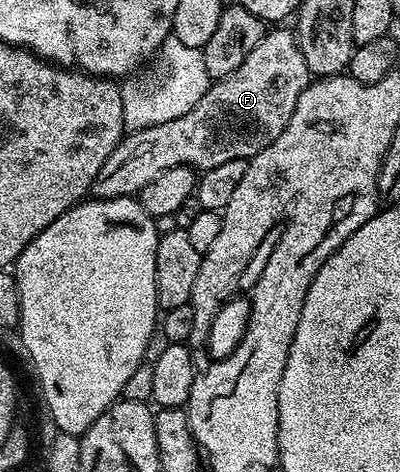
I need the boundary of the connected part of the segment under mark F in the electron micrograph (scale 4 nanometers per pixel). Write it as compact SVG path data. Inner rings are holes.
M293 30L270 31L244 57L240 69L211 82L198 100L180 115L162 122L151 122L139 131L131 131L96 173L89 194L95 199L124 199L137 196L152 177L164 169L192 167L199 172L224 165L224 161L251 160L290 124L300 93L311 82L312 74L305 55L298 47Z

